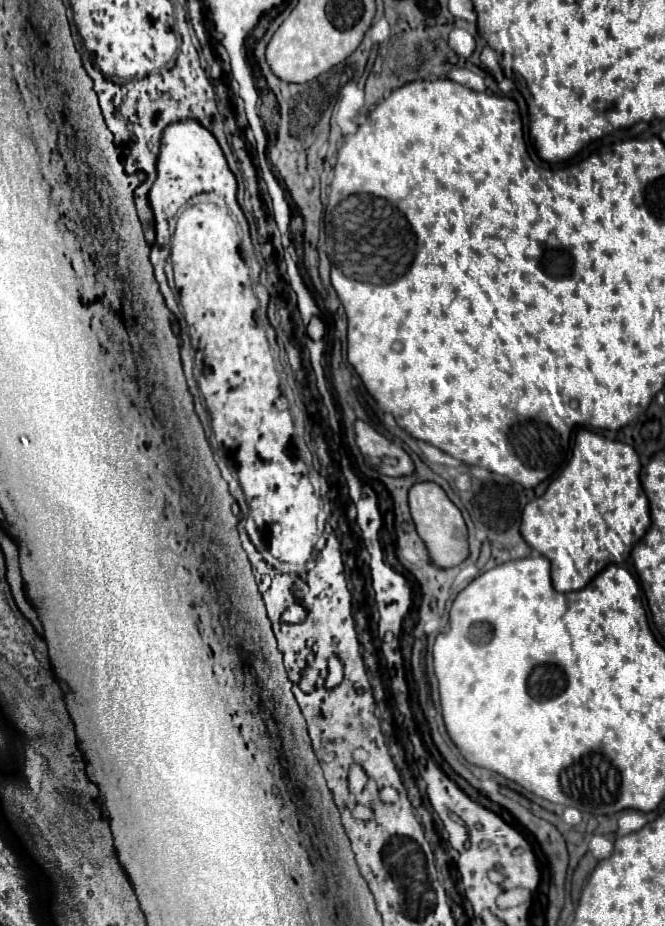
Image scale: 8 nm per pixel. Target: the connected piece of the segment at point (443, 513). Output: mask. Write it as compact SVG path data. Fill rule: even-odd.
M416 482L408 490L410 512L420 538L428 544L432 562L440 568L450 568L466 560L468 556L468 532L460 510L450 502L446 492L436 482ZM426 516L426 518L424 518Z

